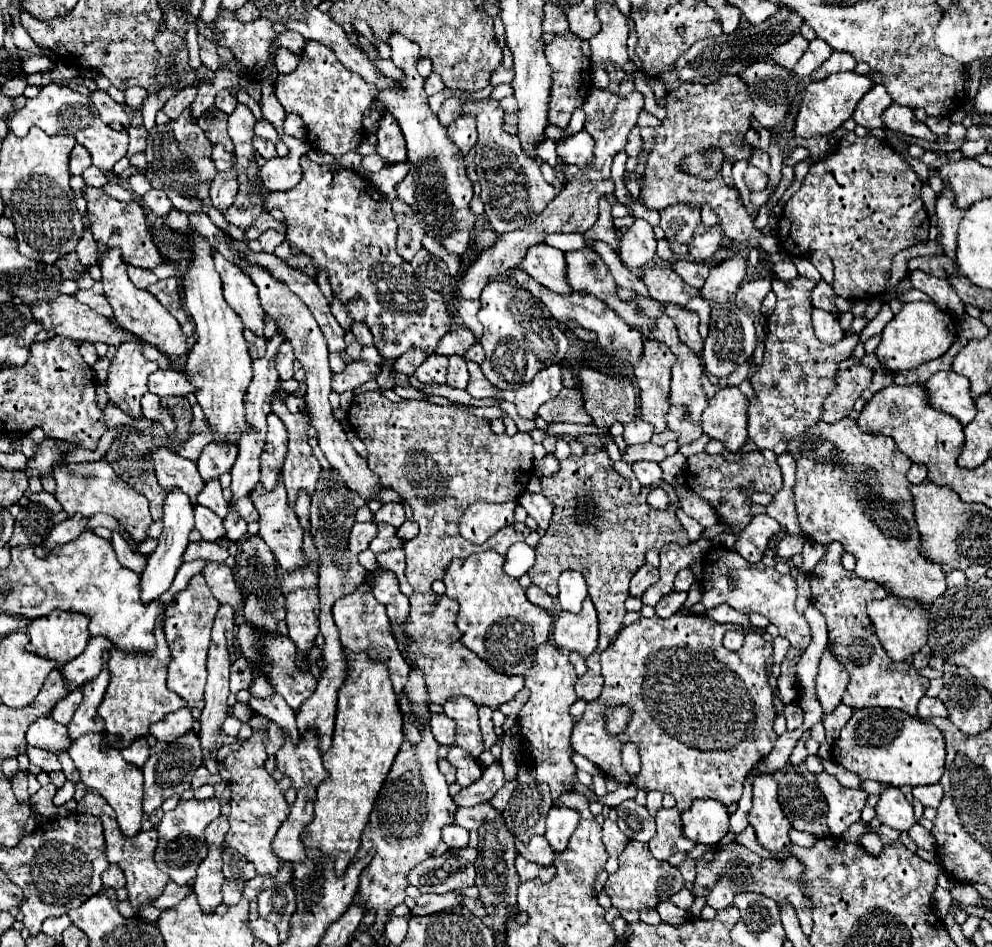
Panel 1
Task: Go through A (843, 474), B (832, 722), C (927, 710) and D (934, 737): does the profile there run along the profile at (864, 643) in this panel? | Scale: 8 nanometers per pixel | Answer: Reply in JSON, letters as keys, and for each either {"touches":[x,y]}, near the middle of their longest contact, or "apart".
{"A":{"touches":[873,580]},"B":{"touches":[847,705]},"C":{"touches":[918,702]},"D":{"touches":[886,707]}}

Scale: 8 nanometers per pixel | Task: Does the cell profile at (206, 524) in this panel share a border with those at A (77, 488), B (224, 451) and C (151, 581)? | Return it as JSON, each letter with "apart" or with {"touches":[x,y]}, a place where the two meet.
{"A":"apart","B":"apart","C":{"touches":[194,517]}}

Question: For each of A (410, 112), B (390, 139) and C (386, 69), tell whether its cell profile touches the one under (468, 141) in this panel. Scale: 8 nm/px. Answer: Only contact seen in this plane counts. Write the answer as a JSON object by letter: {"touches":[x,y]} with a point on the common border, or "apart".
{"A":{"touches":[453,143]},"B":"apart","C":"apart"}

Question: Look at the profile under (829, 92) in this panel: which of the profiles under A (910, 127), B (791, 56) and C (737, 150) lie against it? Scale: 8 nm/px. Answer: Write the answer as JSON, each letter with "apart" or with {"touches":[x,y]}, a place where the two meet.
{"A":"apart","B":"apart","C":"apart"}

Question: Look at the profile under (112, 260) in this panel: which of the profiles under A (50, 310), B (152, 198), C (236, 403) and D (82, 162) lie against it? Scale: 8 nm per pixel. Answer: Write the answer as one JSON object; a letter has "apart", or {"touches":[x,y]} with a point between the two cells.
{"A":{"touches":[125,329]},"B":"apart","C":{"touches":[186,360]},"D":"apart"}

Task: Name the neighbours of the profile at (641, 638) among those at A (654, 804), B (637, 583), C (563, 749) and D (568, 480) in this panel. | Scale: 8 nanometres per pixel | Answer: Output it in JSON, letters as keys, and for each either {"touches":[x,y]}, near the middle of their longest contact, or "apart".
{"A":{"touches":[656,791]},"B":"apart","C":{"touches":[570,739]},"D":{"touches":[600,665]}}

